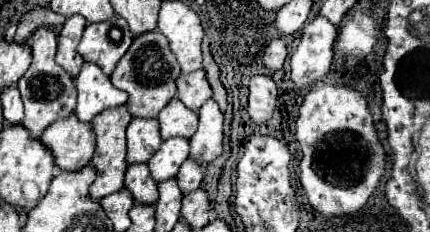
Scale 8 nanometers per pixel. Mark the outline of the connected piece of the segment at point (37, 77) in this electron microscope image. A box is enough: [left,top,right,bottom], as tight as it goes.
[19,27,75,137]

